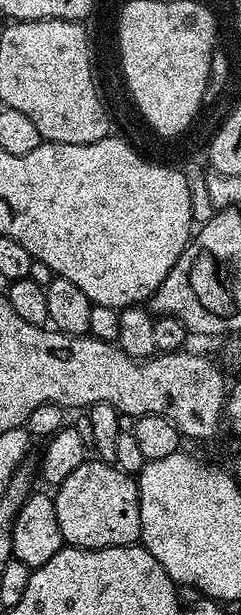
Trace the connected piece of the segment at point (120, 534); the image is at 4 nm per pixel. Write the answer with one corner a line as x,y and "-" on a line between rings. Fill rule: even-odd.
88,459
83,461
81,467
77,467
77,471
73,471
73,475
69,475
69,479
65,479
65,483
58,485
54,490
53,496
55,498
55,510
57,511
57,527
61,529
61,535
68,546
77,549
104,549
105,547
113,547
114,545
133,545
140,540
141,507
139,506
139,487
136,478
132,474
123,473
115,468
114,464
102,459

